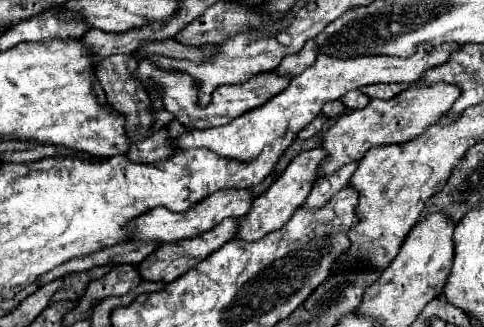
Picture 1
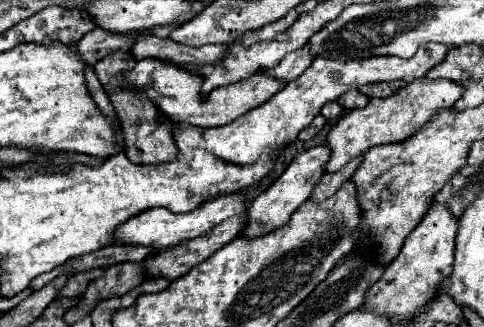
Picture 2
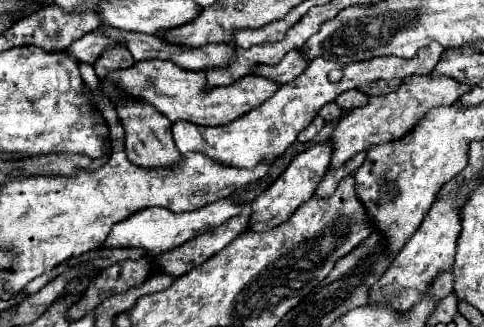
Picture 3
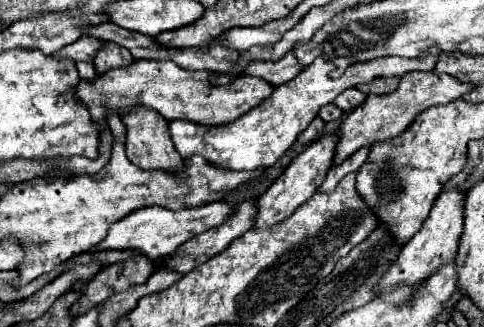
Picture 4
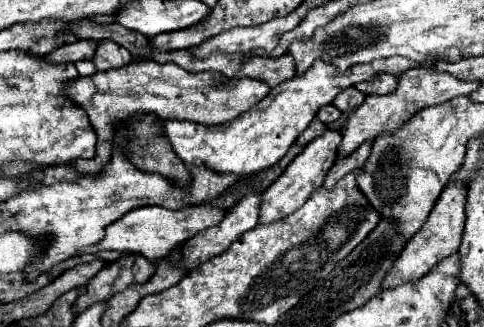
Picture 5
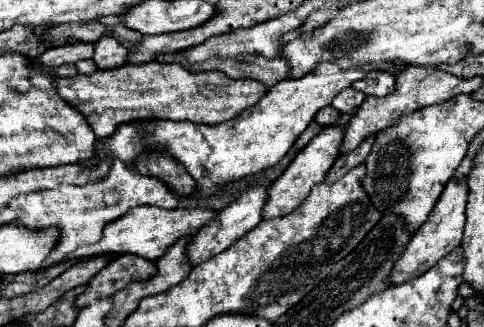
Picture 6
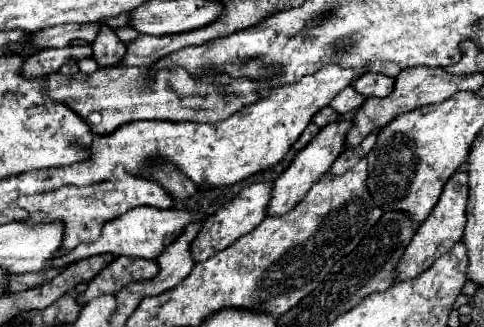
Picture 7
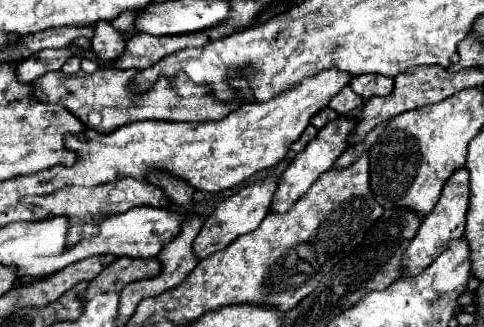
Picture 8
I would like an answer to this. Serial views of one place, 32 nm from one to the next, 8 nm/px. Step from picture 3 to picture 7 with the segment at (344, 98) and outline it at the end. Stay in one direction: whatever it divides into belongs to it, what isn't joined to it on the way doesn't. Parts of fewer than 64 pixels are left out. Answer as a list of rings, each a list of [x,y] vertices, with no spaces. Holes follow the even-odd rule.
[[[344,88],[332,102],[330,102],[330,106],[338,112],[338,114],[346,114],[346,112],[350,112],[350,110],[358,110],[360,106],[362,106],[362,102],[364,102],[364,96],[362,94],[358,94],[354,88]]]

